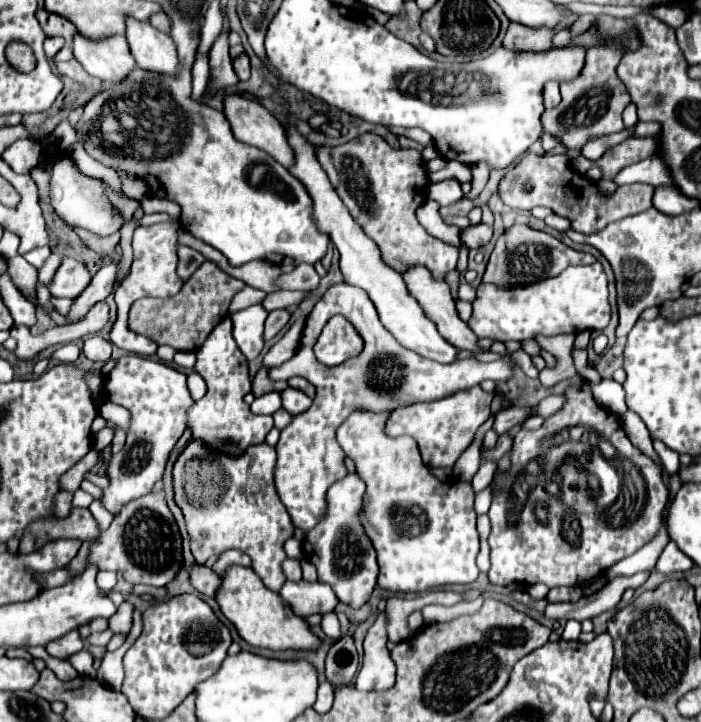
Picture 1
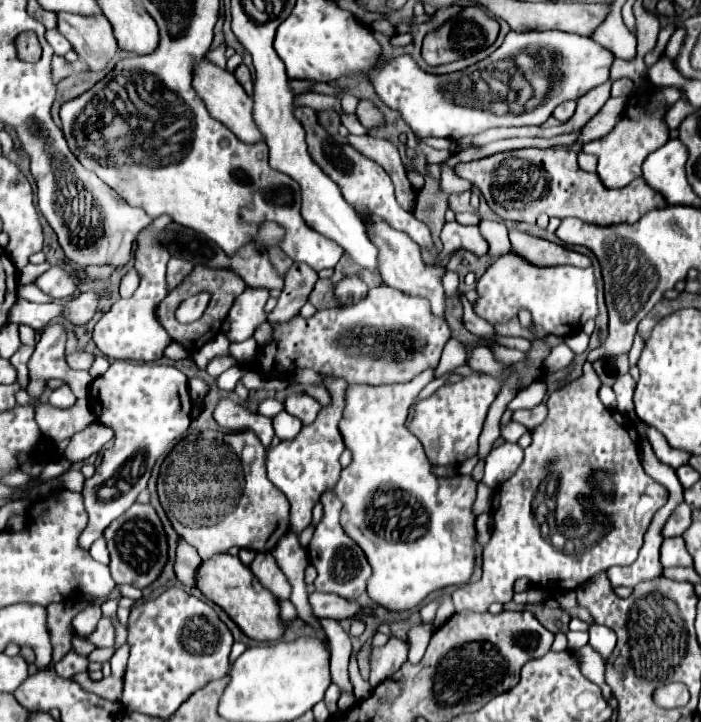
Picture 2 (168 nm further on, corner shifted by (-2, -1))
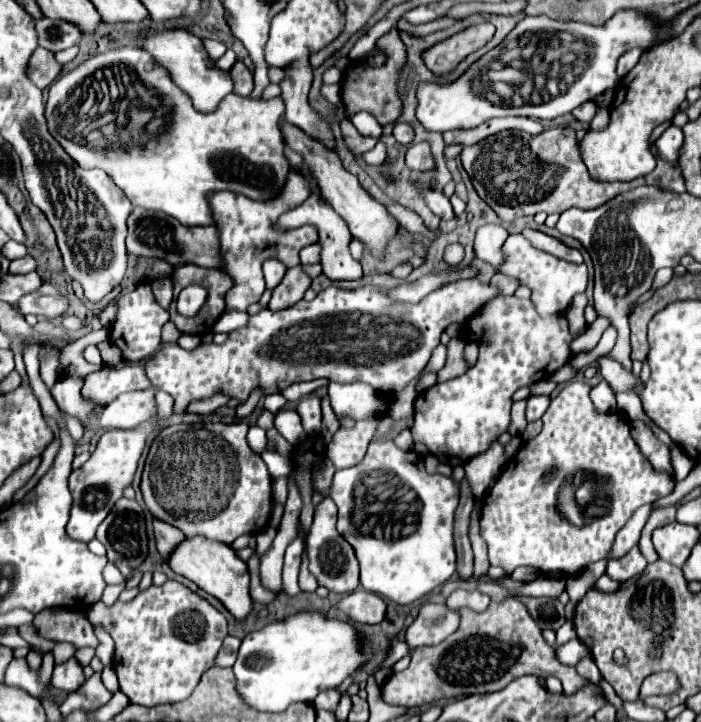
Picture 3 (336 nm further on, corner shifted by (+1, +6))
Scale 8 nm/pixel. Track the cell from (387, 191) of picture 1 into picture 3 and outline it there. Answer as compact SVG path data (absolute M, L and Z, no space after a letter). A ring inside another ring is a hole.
M302 56L302 60L294 60L290 68L284 68L284 80L280 82L282 98L286 104L284 120L304 130L308 136L320 140L324 146L332 148L332 132L324 120L308 106L308 90L312 84L312 66L308 62L308 56Z

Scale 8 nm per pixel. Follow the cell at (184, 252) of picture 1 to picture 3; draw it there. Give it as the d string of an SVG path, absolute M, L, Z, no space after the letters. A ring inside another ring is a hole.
M158 278L158 280L150 282L150 286L152 286L152 292L156 296L156 302L162 308L168 310L170 302L172 302L172 282L170 282L170 278Z

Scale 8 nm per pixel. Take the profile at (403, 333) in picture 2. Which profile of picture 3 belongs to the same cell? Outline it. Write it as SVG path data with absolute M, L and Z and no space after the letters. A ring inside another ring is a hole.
M458 280L452 284L446 284L444 288L432 292L426 296L420 304L396 304L392 302L386 292L378 286L362 286L356 290L340 290L340 288L326 288L316 294L312 302L300 300L298 304L284 308L284 310L270 310L262 308L258 314L248 318L248 324L232 330L228 334L228 340L224 344L200 344L194 350L184 350L178 344L170 344L160 348L150 360L144 362L146 376L150 380L148 390L140 392L126 392L114 398L102 416L88 424L90 430L110 430L110 428L136 428L142 424L142 420L148 420L156 412L154 394L158 390L164 390L172 394L174 398L174 414L184 414L190 406L190 402L206 400L218 392L222 392L228 398L238 400L244 404L252 390L262 390L264 396L284 392L284 388L296 384L296 382L310 382L316 378L328 378L330 382L366 382L374 390L380 390L384 394L394 394L404 390L428 364L432 350L440 344L440 334L446 330L452 322L466 322L476 314L476 310L486 304L488 300L498 296L498 288L474 280Z

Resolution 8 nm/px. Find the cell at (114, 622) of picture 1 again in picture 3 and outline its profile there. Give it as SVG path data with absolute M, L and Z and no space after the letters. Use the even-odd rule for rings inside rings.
M62 606L46 608L34 616L32 624L38 630L38 636L58 644L68 642L74 648L96 648L100 644L88 618L76 610L68 610Z

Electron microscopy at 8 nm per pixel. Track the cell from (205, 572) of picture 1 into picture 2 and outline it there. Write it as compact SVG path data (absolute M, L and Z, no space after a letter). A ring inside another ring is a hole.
M181 539L179 547L177 547L177 561L175 561L177 579L187 587L197 587L197 571L201 567L201 563L203 561L197 555L197 551Z

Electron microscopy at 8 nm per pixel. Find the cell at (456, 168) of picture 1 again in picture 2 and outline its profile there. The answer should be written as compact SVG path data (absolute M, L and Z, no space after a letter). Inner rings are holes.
M569 147L505 151L485 159L459 163L455 173L475 185L483 193L487 205L501 219L509 221L535 223L541 213L547 213L549 217L579 217L583 223L607 227L635 223L651 209L667 205L667 201L641 177L623 189L607 189L595 173L587 173L579 167L577 153Z

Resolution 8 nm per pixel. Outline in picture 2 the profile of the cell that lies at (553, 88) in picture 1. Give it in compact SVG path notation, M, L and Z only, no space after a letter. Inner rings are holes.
M565 101L565 103L561 103L561 105L553 111L553 117L559 119L561 123L565 123L573 113L575 113L575 101Z

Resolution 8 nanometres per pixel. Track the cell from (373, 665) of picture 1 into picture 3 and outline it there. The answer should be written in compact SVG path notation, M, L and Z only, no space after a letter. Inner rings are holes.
M426 602L420 608L418 618L406 630L406 644L410 648L440 644L442 640L446 640L446 636L458 630L458 624L460 624L458 612L446 608L446 604L442 602L436 604Z

